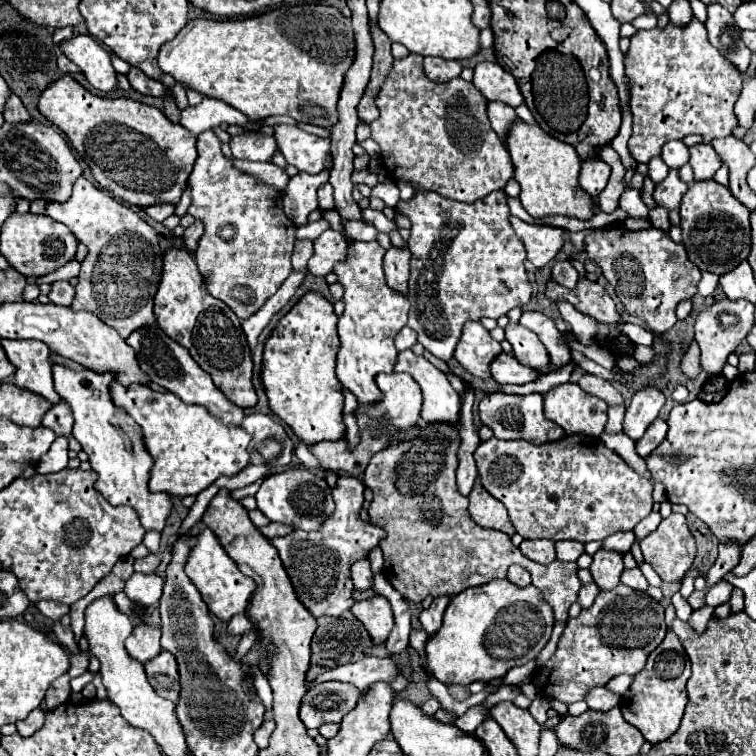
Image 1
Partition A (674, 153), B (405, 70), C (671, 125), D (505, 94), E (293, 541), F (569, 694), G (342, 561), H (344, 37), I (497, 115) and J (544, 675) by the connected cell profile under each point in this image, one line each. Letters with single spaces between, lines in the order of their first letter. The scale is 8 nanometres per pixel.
A
B
C
D
E G
F J
H
I

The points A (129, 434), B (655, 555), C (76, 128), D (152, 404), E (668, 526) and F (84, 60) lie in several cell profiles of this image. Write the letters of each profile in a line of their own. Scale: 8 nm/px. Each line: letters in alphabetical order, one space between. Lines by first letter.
A
B E
C
D
F

